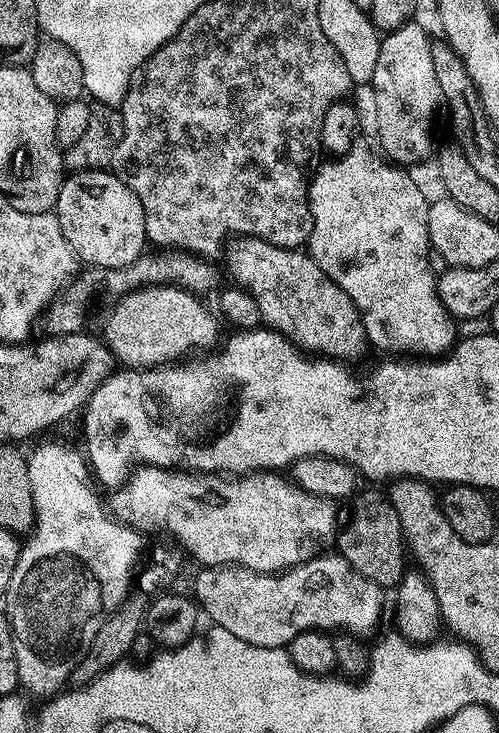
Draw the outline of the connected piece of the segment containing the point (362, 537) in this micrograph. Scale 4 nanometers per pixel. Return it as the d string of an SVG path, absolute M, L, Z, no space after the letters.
M357 491L351 497L352 513L348 521L343 521L338 535L334 541L338 549L338 555L346 558L350 566L362 578L374 582L381 590L395 589L396 583L400 581L406 571L404 556L406 560L406 545L404 533L400 531L398 514L394 510L391 499L380 492Z

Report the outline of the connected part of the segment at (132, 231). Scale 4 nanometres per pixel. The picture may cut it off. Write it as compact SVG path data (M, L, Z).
M111 171L78 172L69 175L60 187L54 211L66 242L71 246L77 261L84 263L85 260L85 265L94 268L125 267L146 252L146 222L142 202Z

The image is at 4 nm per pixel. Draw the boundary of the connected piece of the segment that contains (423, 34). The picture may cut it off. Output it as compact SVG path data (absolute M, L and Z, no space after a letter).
M409 22L402 25L400 28L394 29L393 32L387 33L380 41L380 49L378 50L378 67L374 70L374 78L372 79L370 88L371 91L376 91L376 132L380 135L379 147L382 149L383 155L387 159L401 165L401 166L413 166L419 160L424 160L433 155L434 144L432 148L432 119L436 116L436 111L441 111L442 97L440 94L440 87L438 86L438 74L434 74L434 58L432 57L432 46L434 43L433 37L428 37L428 32L422 25L416 24L417 22Z

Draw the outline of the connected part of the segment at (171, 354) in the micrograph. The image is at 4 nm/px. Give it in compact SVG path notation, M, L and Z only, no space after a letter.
M175 283L151 284L148 287L136 288L130 293L119 297L104 324L102 339L112 351L113 361L120 360L125 369L139 370L141 368L158 368L161 364L170 364L195 353L207 349L216 338L217 317L208 313L199 295L193 294Z

